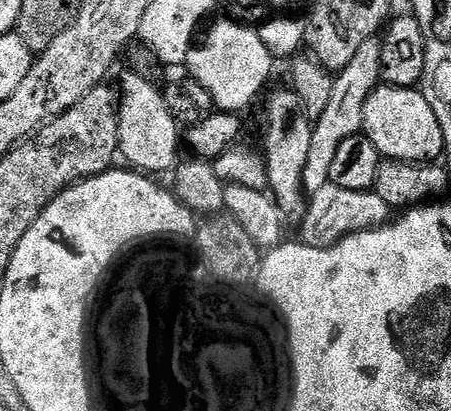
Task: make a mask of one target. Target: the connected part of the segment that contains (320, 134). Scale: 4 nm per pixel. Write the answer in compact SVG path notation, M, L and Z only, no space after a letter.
M378 38L365 41L361 49L353 56L353 61L345 65L343 70L334 76L332 97L325 105L323 112L317 115L313 123L313 145L309 145L309 158L305 160L303 174L303 190L313 196L319 189L324 189L331 182L329 169L333 169L333 160L337 158L337 149L341 149L341 141L360 134L365 121L365 105L369 97L380 86L382 42Z

